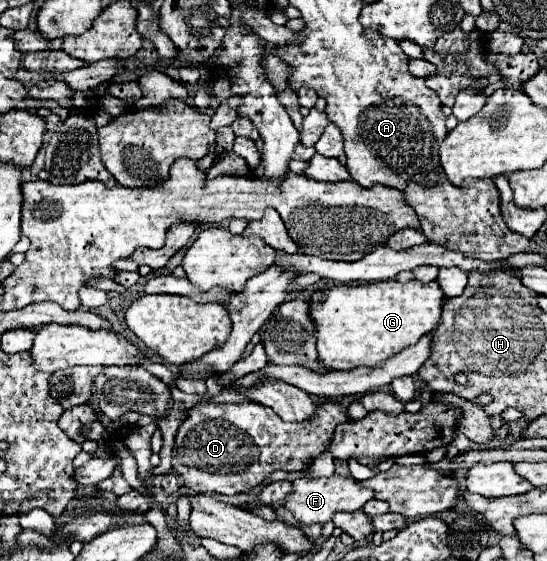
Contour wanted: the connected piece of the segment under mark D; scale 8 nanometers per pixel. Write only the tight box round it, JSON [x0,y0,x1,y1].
[173,402,349,494]

